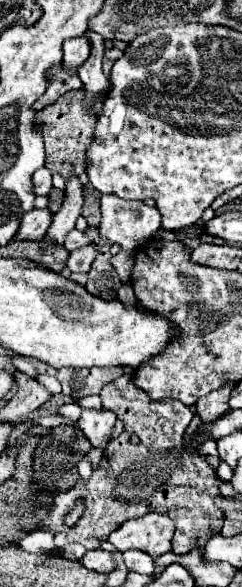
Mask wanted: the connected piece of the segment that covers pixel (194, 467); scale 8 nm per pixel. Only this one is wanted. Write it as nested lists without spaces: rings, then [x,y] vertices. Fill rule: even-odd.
[[[127,374],[107,384],[99,396],[103,408],[115,412],[115,416],[125,422],[125,430],[109,442],[99,470],[91,474],[85,486],[77,484],[67,492],[55,494],[51,508],[31,500],[21,502],[17,508],[35,512],[35,518],[41,520],[41,528],[55,530],[55,544],[59,548],[79,542],[87,550],[99,550],[101,542],[107,540],[109,534],[125,520],[145,516],[149,512],[167,514],[175,522],[175,554],[187,554],[193,548],[205,546],[211,536],[221,532],[225,516],[213,502],[213,498],[219,496],[215,470],[203,456],[191,454],[183,446],[185,428],[193,418],[191,408],[173,398],[153,402],[143,390],[137,390],[133,378]],[[79,496],[85,498],[87,508],[79,522],[73,528],[67,528],[63,526],[63,516],[71,510]]]

